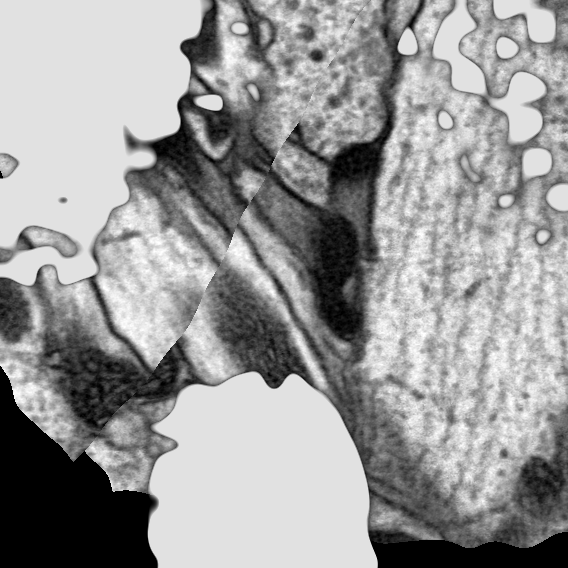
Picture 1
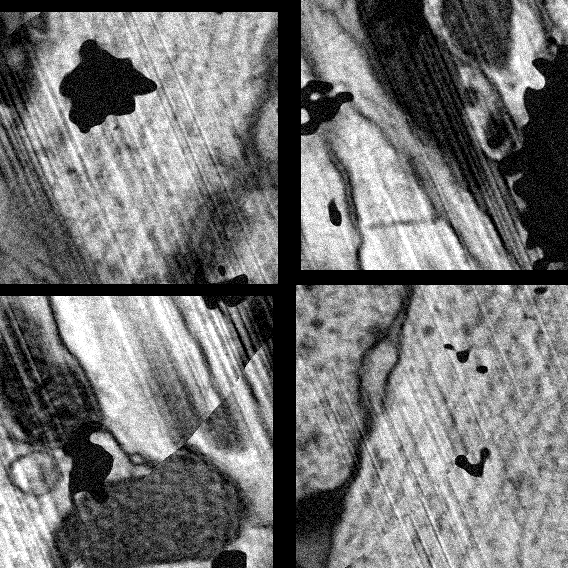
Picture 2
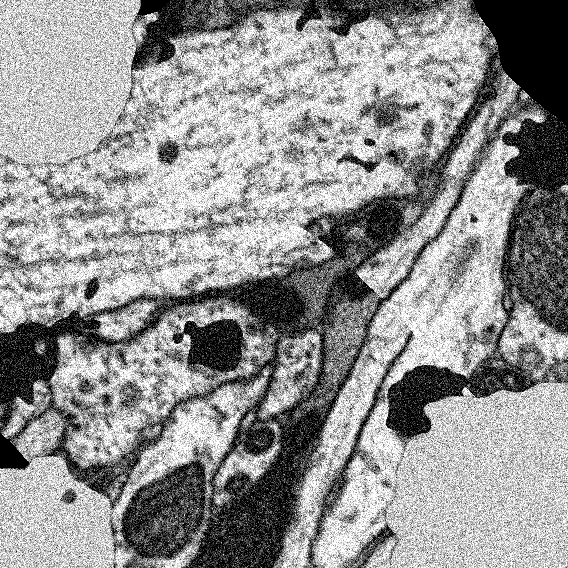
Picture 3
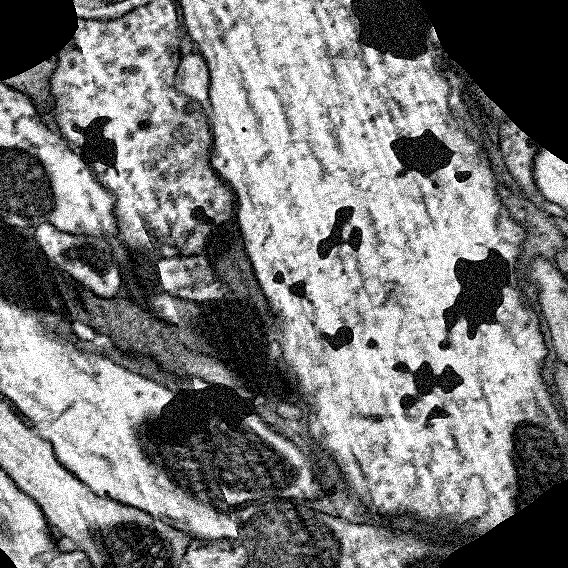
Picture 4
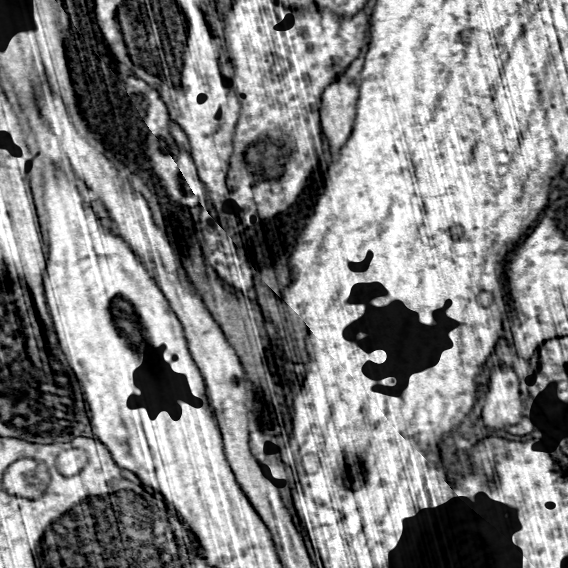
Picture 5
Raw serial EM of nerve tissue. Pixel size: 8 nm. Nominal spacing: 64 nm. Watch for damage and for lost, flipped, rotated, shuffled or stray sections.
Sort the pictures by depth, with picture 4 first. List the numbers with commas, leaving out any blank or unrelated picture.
4, 1, 2, 3, 5

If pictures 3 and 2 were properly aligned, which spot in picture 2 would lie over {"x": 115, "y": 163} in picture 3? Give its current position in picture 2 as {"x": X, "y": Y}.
{"x": 540, "y": 431}

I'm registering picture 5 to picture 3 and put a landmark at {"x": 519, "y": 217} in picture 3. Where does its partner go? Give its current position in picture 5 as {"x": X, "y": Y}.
{"x": 193, "y": 530}

